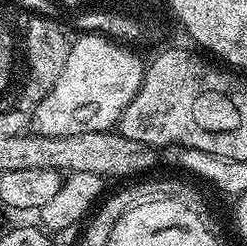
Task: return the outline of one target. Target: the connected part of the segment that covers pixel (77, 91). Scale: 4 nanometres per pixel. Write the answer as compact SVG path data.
M83 33L78 37L80 39L76 38L70 46L71 52L68 60L65 61L65 70L57 79L57 85L53 85L53 89L49 89L47 96L33 108L29 127L36 135L48 135L60 139L63 135L110 131L125 113L129 101L133 101L133 97L137 97L137 89L141 89L145 59L134 51L134 46L128 45L126 42L119 42L105 34Z

